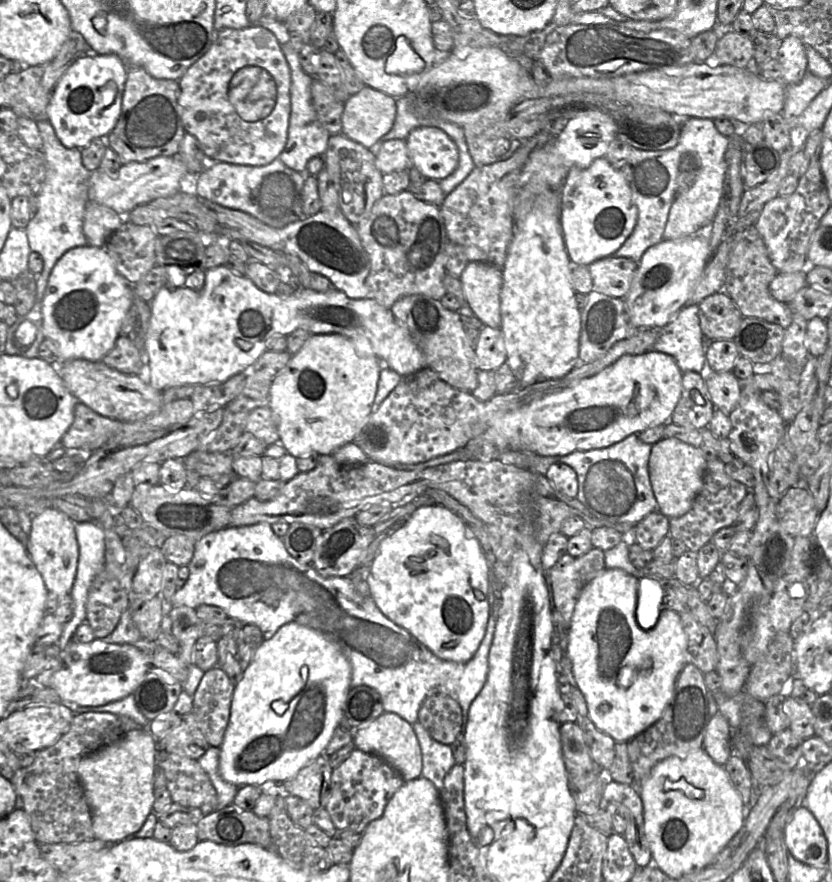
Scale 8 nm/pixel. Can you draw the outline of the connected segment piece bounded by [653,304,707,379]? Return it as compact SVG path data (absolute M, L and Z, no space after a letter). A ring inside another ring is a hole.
M685 305L667 325L661 328L653 350L672 356L682 372L694 371L706 379L705 340L700 327L699 306Z

